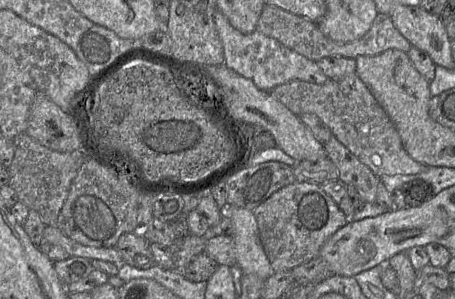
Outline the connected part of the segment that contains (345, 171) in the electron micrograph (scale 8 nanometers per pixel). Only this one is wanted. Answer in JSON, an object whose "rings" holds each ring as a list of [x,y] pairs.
{"rings":[[[334,135],[323,145],[327,157],[337,168],[339,179],[354,186],[366,203],[376,203],[380,177],[361,163]]]}

